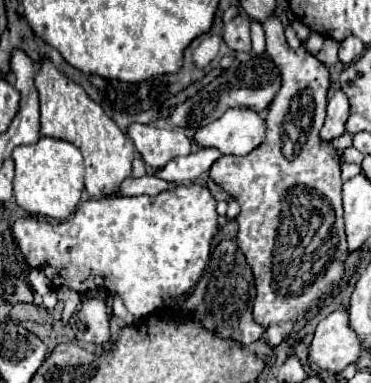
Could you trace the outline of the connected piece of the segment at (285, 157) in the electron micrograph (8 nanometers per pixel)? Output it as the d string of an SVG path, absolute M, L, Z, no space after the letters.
M276 16L268 18L262 28L266 32L266 52L282 72L282 86L268 108L264 142L246 156L220 156L210 168L210 180L222 186L242 208L236 220L236 244L246 256L256 282L256 302L252 316L254 322L264 328L266 344L274 348L284 342L290 336L292 326L308 310L318 306L318 302L326 298L342 280L348 250L342 218L342 162L338 150L332 144L322 144L318 136L326 118L326 94L330 88L328 66L310 54L304 48L304 42L300 48L292 50L284 38L284 26Z

